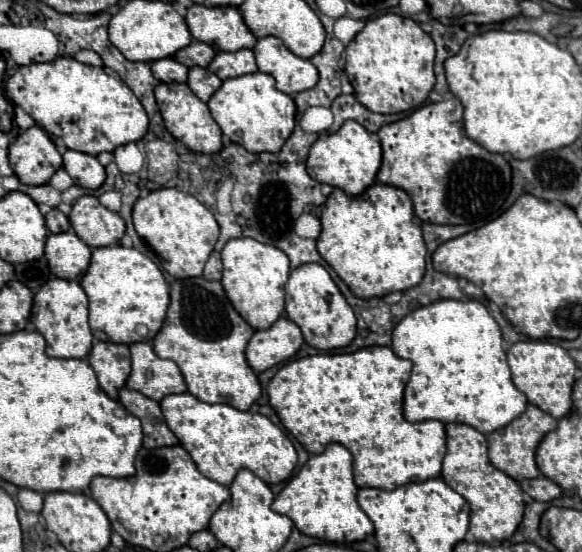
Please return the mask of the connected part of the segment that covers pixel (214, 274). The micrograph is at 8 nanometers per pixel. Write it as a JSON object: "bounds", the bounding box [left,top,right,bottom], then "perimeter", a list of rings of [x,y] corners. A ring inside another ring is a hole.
{"bounds":[203,251,221,281],"perimeter":[[[213,251],[213,255],[211,255],[209,263],[205,265],[203,277],[205,277],[205,279],[211,279],[211,281],[221,281],[221,265],[219,265],[219,261],[215,259],[215,255],[219,255],[219,253],[217,253],[217,251]]]}

